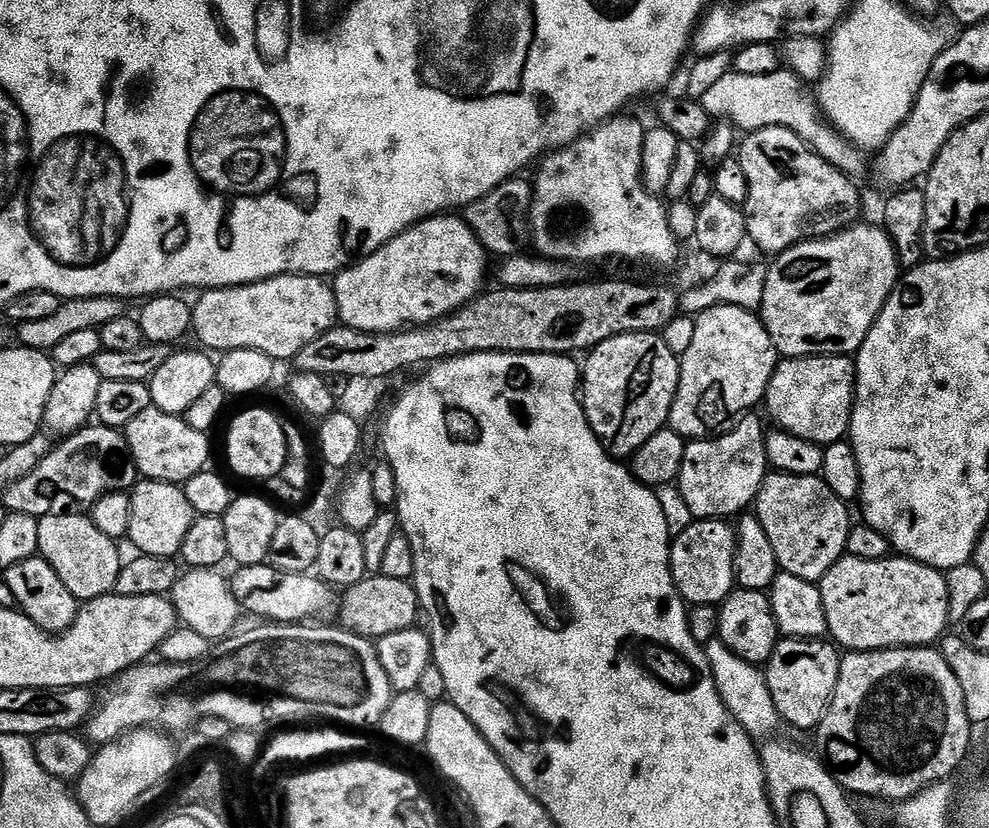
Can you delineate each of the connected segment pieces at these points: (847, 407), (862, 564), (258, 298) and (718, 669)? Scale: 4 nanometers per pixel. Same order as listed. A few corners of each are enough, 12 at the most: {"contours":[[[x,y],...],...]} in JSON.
{"contours":[[[847,355],[773,367],[762,408],[775,427],[827,446],[849,435]],[[845,554],[818,582],[848,652],[932,646],[945,573]],[[327,279],[210,288],[191,331],[208,350],[291,361],[337,323]],[[703,645],[722,702],[753,738],[782,728],[767,675]]]}

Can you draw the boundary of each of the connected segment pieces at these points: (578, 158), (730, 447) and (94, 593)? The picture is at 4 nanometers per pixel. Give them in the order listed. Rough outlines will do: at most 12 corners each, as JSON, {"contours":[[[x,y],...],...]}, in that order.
{"contours":[[[617,115],[543,157],[541,257],[668,264],[678,239]],[[764,430],[689,441],[677,475],[695,519],[755,503],[768,475]],[[87,515],[38,521],[39,555],[78,602],[115,589],[115,539]]]}

